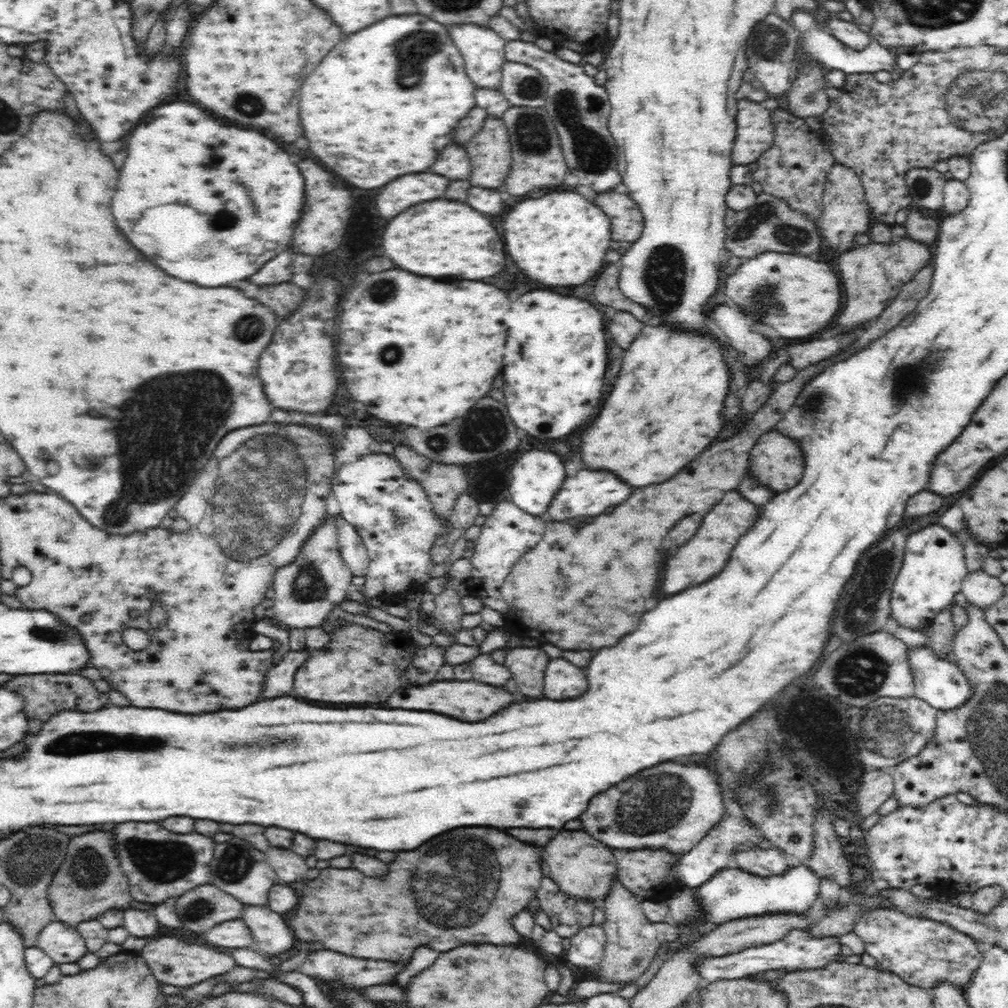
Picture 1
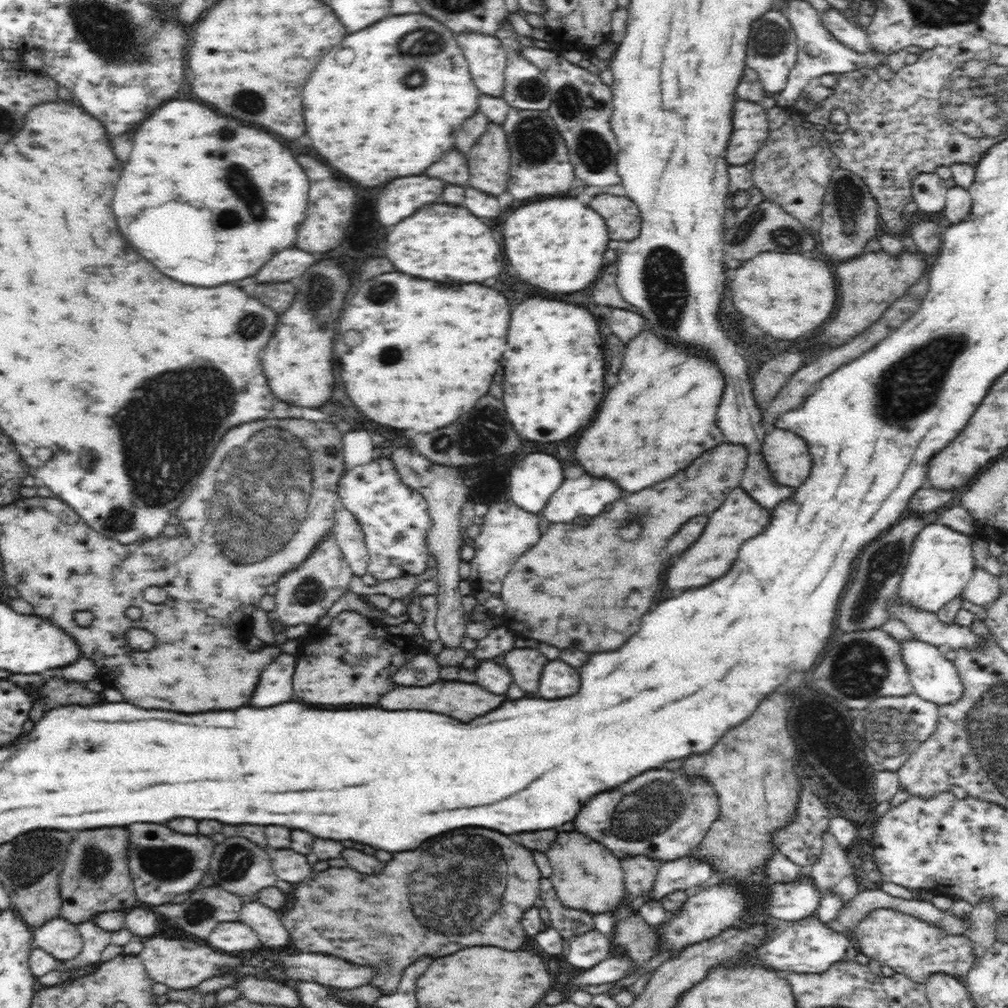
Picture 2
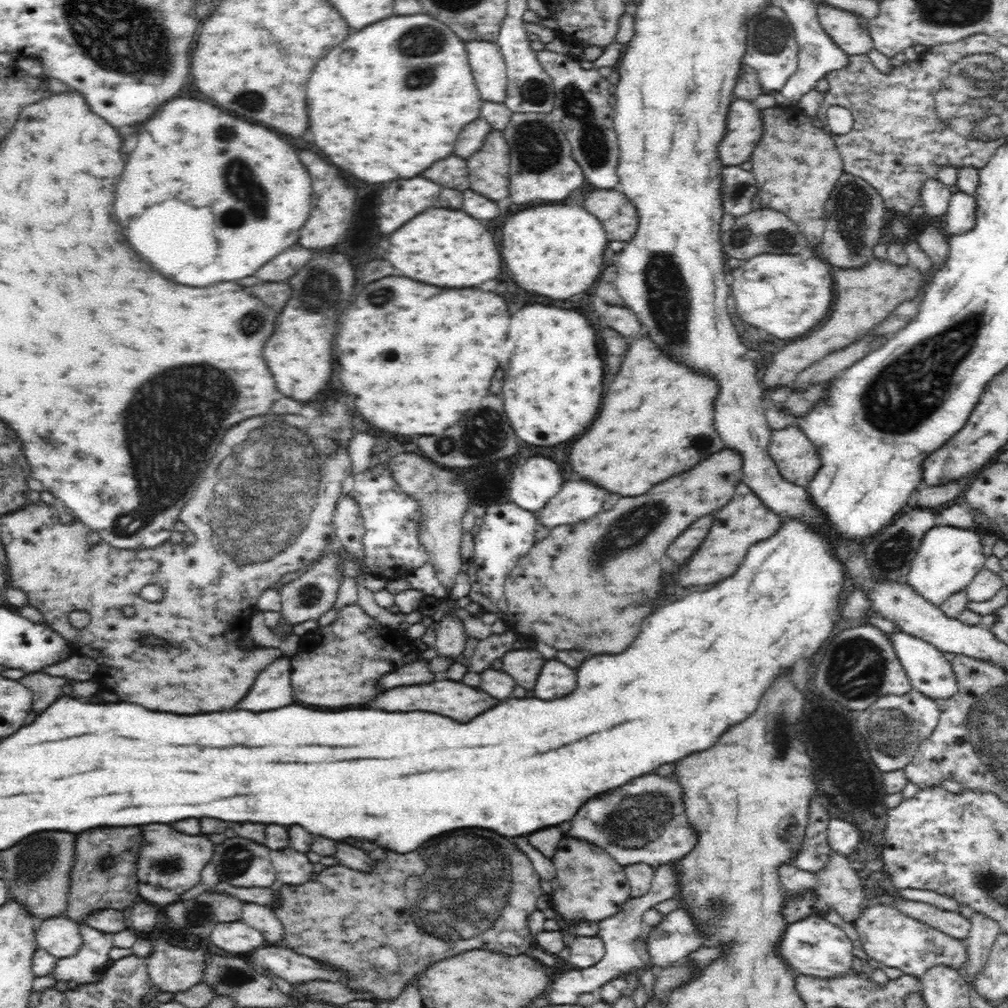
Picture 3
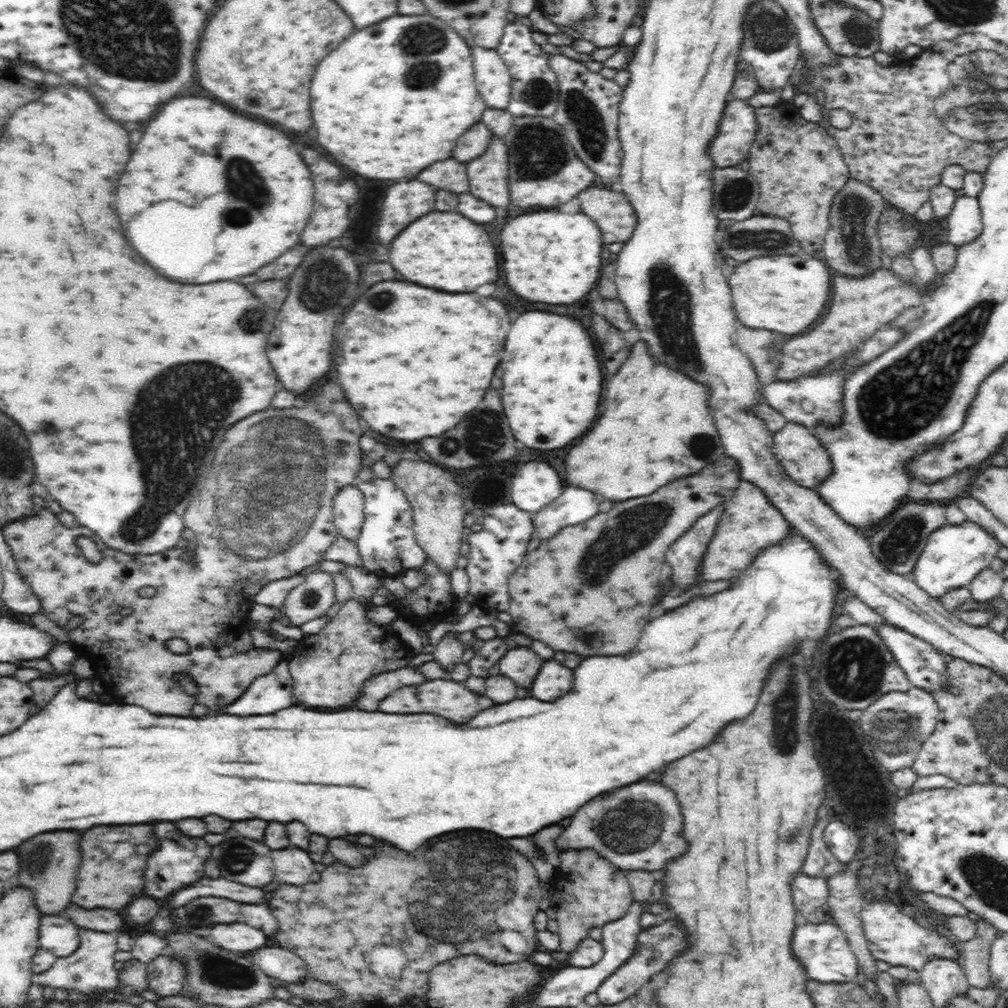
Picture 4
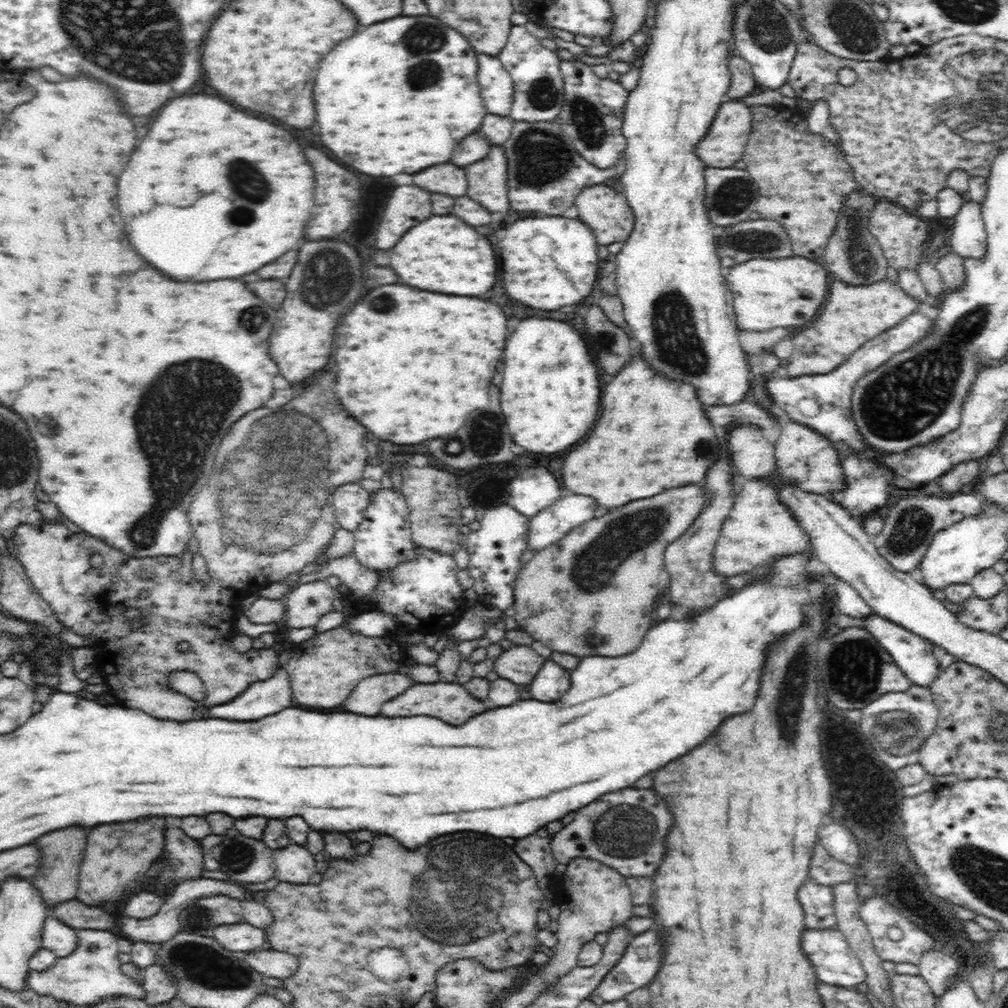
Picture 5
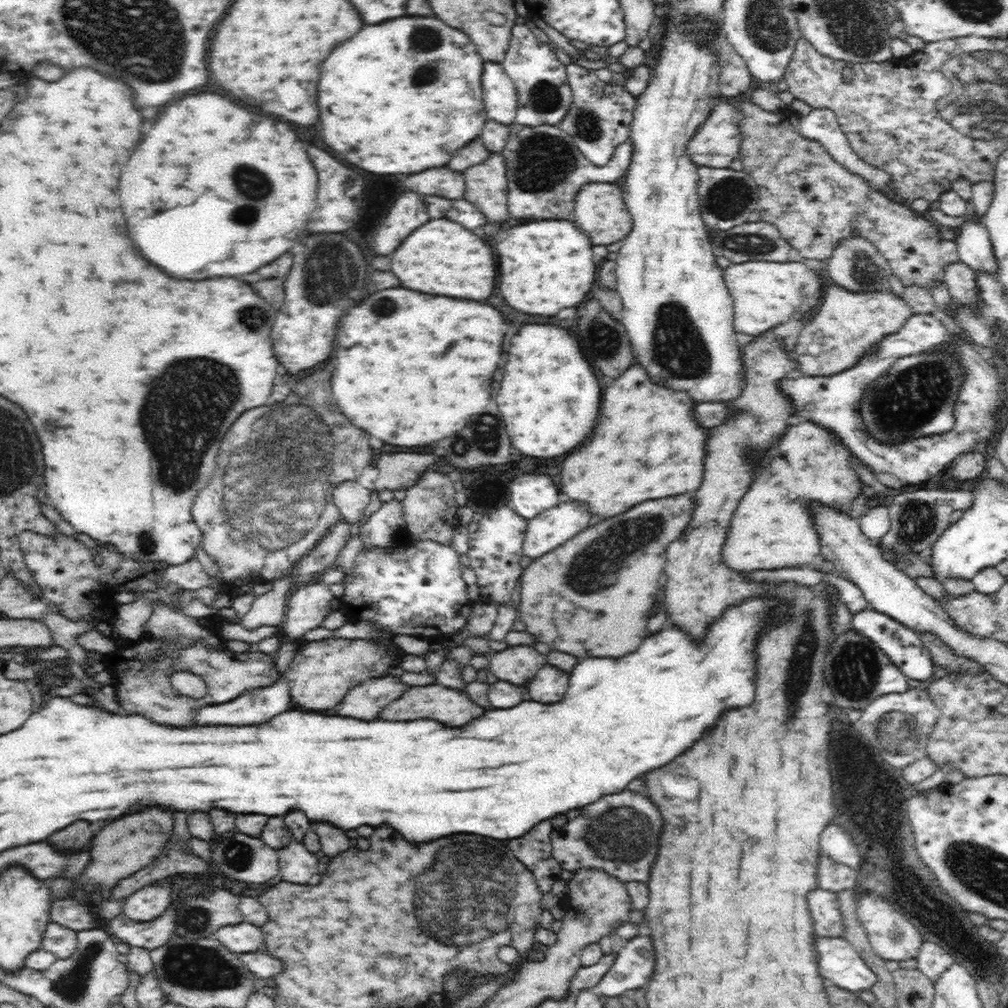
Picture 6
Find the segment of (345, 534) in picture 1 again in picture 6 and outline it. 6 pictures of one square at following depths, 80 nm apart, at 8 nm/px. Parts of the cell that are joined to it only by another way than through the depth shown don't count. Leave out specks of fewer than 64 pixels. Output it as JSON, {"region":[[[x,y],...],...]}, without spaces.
{"region":[[[347,481],[332,487],[329,500],[341,513],[341,520],[356,524],[363,515],[371,499],[371,490],[364,488],[357,481]]]}

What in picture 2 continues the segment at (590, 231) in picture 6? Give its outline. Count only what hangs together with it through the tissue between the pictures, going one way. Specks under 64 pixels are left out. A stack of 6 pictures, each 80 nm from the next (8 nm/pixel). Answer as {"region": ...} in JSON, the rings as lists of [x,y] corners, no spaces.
{"region":[[[600,193],[590,202],[608,226],[610,240],[634,240],[641,228],[641,216],[636,203],[626,196]]]}

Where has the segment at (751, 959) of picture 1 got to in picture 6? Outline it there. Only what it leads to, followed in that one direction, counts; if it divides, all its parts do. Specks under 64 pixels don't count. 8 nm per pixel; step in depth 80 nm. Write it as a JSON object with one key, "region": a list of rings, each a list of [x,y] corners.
{"region":[[[815,936],[818,972],[836,987],[853,992],[874,988],[878,977],[844,937]]]}

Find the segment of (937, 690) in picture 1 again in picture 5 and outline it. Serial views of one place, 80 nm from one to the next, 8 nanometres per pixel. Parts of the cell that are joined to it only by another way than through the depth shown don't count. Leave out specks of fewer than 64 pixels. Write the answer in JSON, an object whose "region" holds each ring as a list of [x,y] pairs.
{"region":[[[873,614],[873,616],[860,620],[862,620],[861,626],[872,634],[880,645],[886,649],[886,652],[890,653],[896,666],[900,667],[900,670],[907,676],[912,685],[929,687],[938,678],[942,670],[932,653],[932,643],[930,641],[890,622],[890,620],[886,620],[880,615]]]}

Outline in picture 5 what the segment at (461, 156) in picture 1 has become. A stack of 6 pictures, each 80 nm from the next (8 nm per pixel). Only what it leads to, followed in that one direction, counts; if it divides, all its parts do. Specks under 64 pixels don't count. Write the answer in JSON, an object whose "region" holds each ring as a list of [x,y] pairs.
{"region":[[[452,162],[436,164],[414,174],[414,184],[426,188],[428,192],[442,192],[448,196],[464,196],[468,186],[464,168],[458,168]]]}

